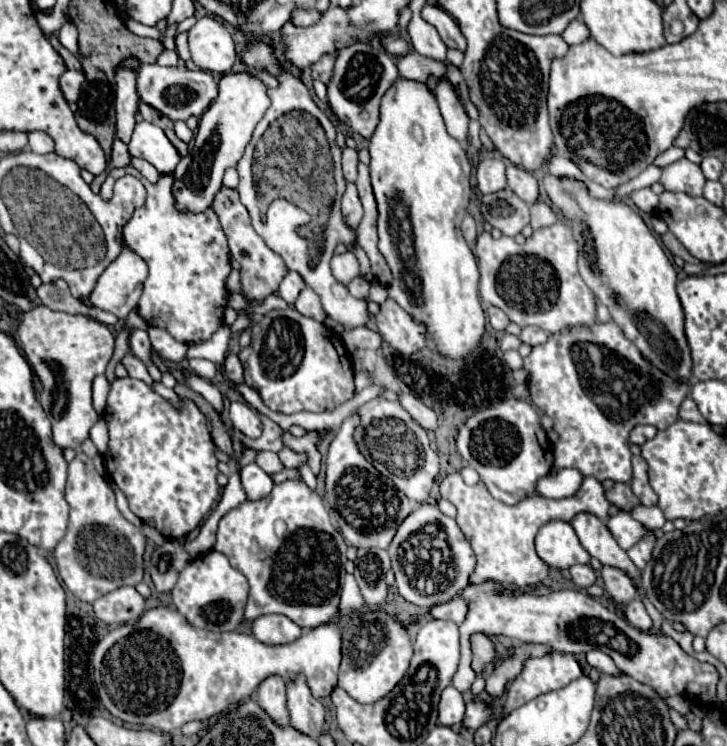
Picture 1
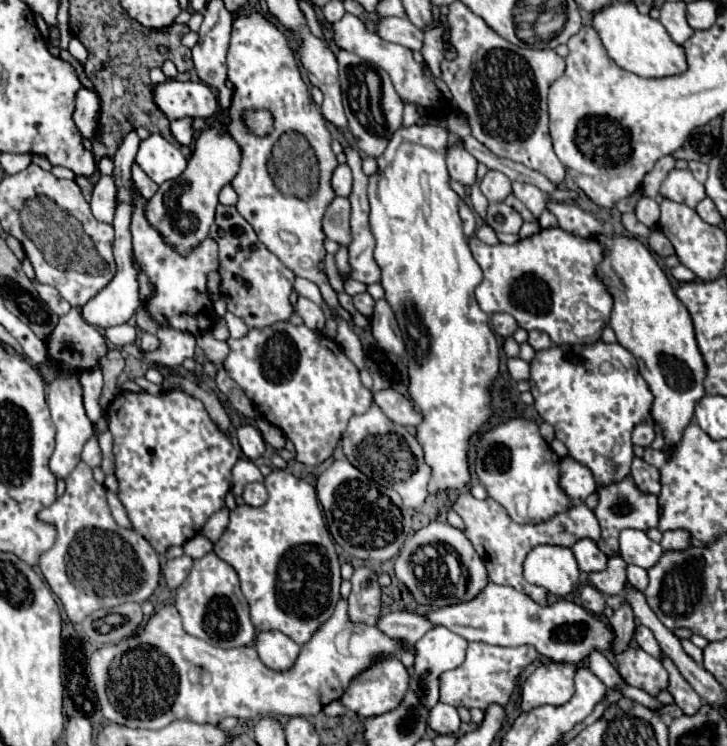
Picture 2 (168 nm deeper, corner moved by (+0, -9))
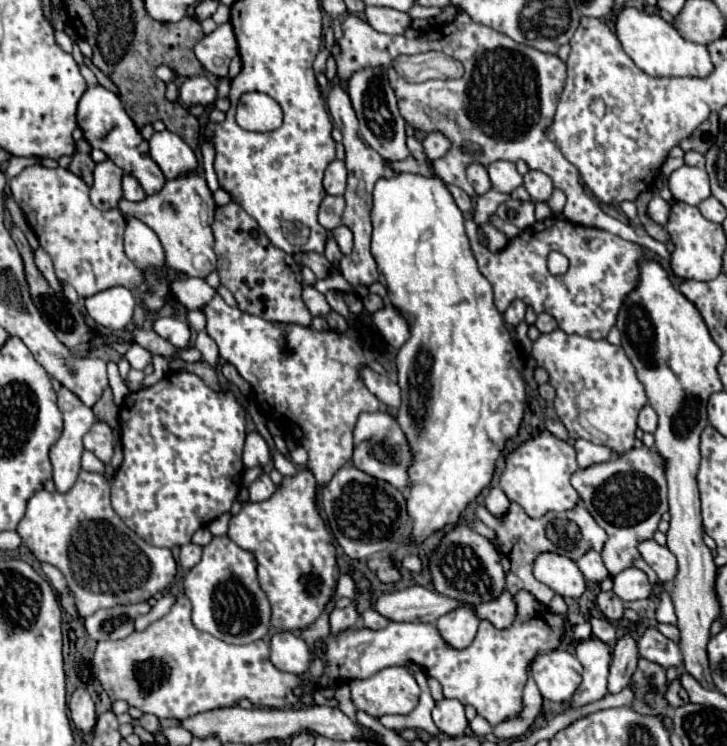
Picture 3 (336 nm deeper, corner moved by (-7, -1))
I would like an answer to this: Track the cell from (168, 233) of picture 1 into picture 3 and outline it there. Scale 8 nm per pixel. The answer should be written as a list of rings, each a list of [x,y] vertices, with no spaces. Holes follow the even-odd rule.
[[[112,160],[96,164],[90,200],[100,210],[118,208],[118,166]]]

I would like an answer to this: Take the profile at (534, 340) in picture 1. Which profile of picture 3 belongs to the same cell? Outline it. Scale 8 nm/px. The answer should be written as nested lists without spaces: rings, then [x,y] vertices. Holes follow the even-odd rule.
[[[540,314],[538,320],[536,320],[536,328],[538,328],[542,334],[548,334],[548,332],[554,332],[558,326],[556,326],[556,320],[554,320],[550,314]]]

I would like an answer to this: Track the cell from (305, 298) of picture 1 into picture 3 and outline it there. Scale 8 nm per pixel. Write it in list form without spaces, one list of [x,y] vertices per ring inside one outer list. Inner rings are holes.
[[[306,286],[306,288],[304,288],[302,300],[304,300],[304,304],[306,304],[306,308],[310,310],[312,316],[322,316],[322,318],[328,316],[330,306],[328,306],[324,294],[320,294],[318,290],[314,290],[312,286]]]

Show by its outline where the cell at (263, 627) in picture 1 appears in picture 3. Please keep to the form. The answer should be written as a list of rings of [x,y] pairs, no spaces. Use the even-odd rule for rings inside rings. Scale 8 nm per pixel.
[[[276,632],[270,640],[270,660],[282,672],[304,674],[310,666],[310,648],[292,632]]]

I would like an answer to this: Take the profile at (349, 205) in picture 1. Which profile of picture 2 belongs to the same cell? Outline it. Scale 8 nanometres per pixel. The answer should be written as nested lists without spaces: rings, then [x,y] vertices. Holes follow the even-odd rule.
[[[335,198],[323,216],[323,232],[329,240],[335,240],[341,246],[349,246],[351,242],[351,230],[349,230],[349,200],[347,198]]]

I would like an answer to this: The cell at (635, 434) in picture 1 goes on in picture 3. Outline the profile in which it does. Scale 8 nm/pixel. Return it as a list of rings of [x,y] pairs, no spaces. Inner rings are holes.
[[[644,406],[638,414],[638,428],[642,432],[656,432],[656,426],[658,426],[658,416],[656,412],[652,410],[652,406]]]

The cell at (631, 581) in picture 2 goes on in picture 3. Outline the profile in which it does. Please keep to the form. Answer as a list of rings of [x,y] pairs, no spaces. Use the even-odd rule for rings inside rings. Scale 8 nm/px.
[[[626,568],[614,576],[612,590],[620,600],[628,602],[628,600],[648,598],[652,592],[652,584],[650,584],[650,578],[646,576],[646,572],[638,570],[638,568]]]

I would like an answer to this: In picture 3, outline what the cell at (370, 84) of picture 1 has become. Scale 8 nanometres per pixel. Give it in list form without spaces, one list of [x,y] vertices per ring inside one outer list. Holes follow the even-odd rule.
[[[366,66],[358,72],[354,72],[348,80],[348,96],[352,100],[352,106],[356,110],[356,116],[360,120],[360,134],[364,142],[374,148],[382,158],[388,160],[404,160],[410,156],[406,148],[406,120],[402,118],[398,110],[396,94],[390,86],[390,80],[386,76],[386,70],[376,66]]]

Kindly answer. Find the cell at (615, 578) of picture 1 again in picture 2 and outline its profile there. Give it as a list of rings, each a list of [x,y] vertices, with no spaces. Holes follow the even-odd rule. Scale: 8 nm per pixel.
[[[625,604],[619,610],[615,610],[615,614],[611,616],[609,622],[611,622],[613,634],[617,638],[617,650],[625,650],[625,646],[631,644],[633,630],[635,630],[635,618],[633,618],[631,606]]]

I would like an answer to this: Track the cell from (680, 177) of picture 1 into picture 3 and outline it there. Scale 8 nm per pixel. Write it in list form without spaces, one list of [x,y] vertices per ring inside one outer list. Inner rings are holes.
[[[682,166],[674,170],[668,178],[668,188],[676,200],[692,206],[698,206],[704,198],[710,196],[710,182],[706,170],[694,166]]]

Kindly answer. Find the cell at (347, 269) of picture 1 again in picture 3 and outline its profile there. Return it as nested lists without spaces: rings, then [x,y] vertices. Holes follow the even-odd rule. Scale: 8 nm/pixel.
[[[338,226],[334,230],[334,240],[338,242],[342,254],[350,254],[352,252],[352,230],[348,230],[346,226]]]

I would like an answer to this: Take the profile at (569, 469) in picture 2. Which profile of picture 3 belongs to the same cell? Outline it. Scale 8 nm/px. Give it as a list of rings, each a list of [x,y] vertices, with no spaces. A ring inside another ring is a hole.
[[[576,440],[574,444],[576,448],[576,458],[578,458],[578,466],[584,470],[584,468],[590,468],[594,464],[602,464],[602,462],[608,462],[614,458],[614,452],[608,450],[606,446],[596,446],[588,440]]]

